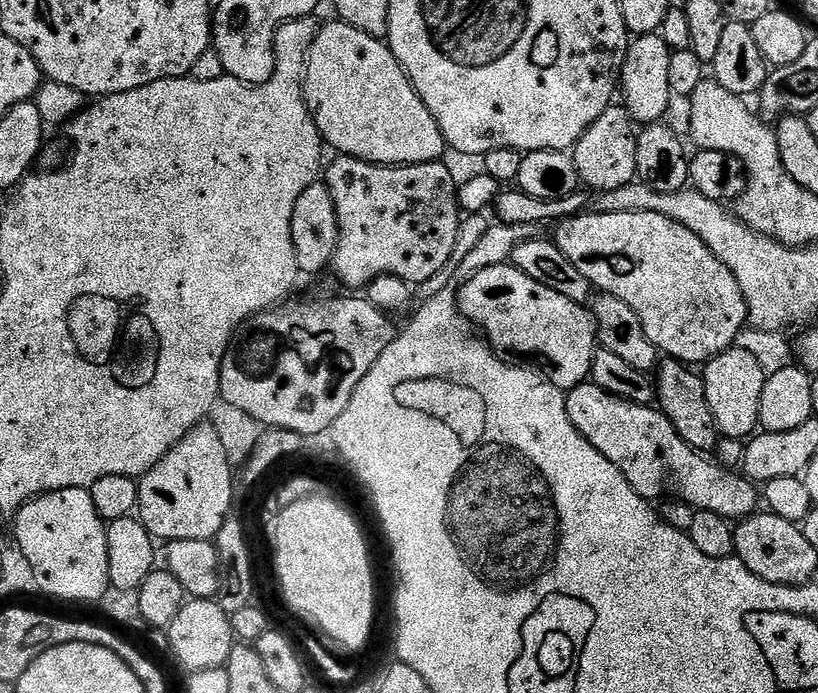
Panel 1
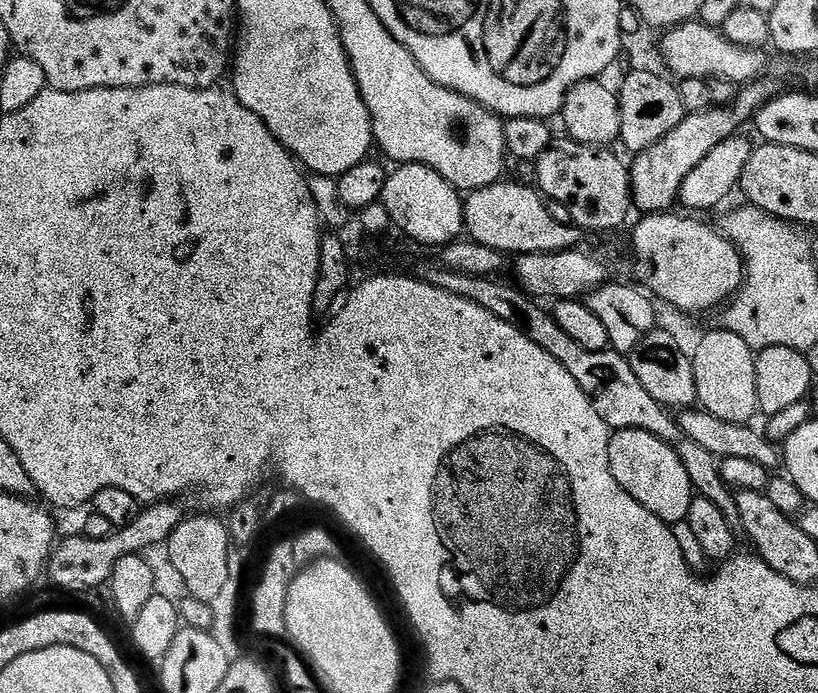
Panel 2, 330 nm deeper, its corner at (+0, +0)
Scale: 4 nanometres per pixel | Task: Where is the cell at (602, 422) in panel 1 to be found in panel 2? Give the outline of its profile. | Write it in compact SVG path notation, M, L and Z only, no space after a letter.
M622 428L612 432L610 442L610 470L622 486L650 514L662 518L668 524L677 524L688 519L690 502L694 499L694 489L690 474L682 464L682 458L662 438L638 428Z

